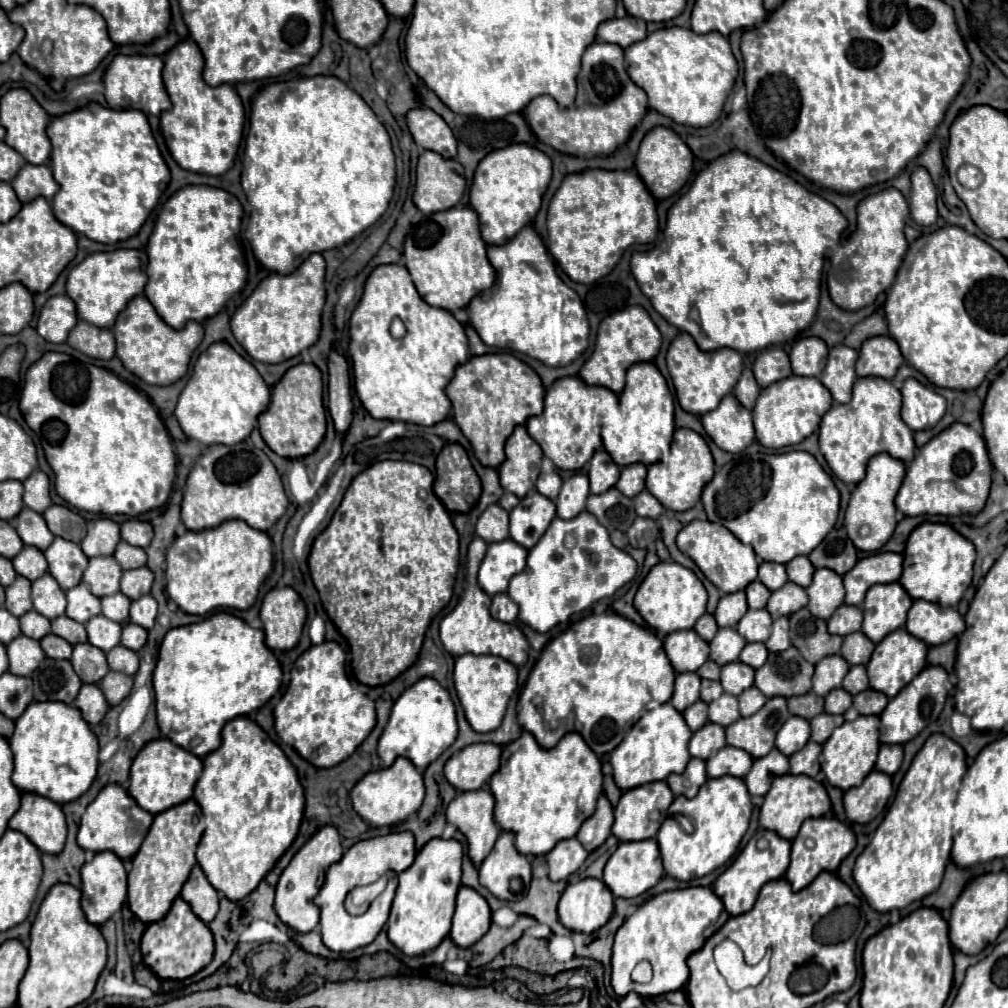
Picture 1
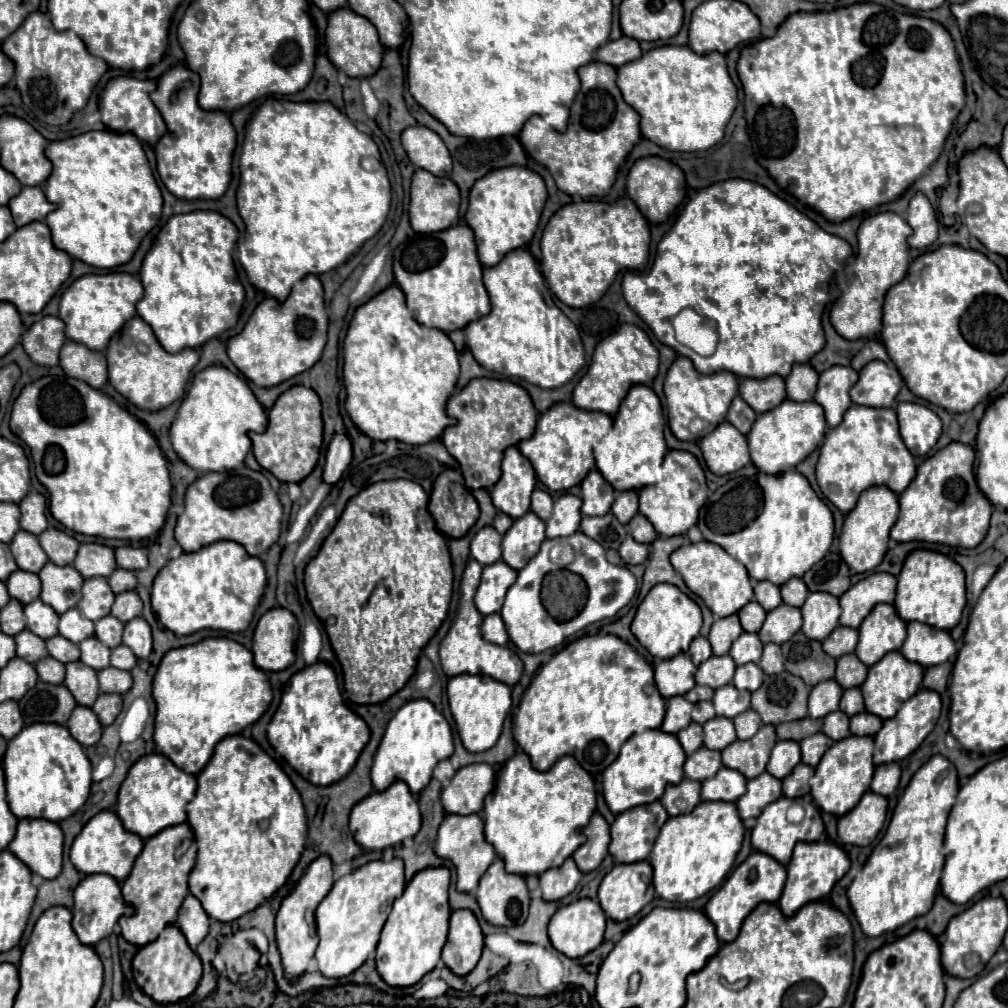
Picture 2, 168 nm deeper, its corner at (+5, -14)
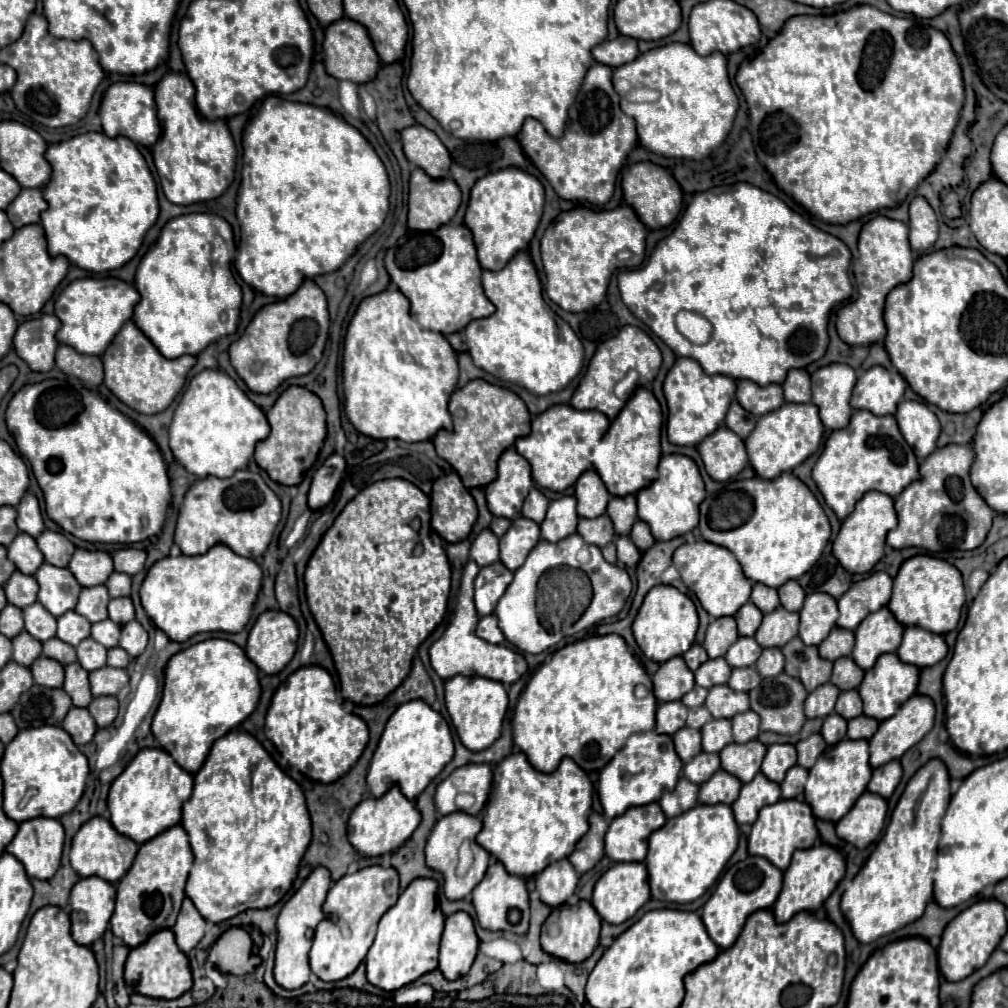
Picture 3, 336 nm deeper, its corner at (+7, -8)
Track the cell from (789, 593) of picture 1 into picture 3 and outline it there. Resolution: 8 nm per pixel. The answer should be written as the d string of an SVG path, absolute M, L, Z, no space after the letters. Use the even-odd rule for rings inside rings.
M784 606L764 614L764 620L754 634L762 648L782 648L790 638L798 634L798 612L788 612Z

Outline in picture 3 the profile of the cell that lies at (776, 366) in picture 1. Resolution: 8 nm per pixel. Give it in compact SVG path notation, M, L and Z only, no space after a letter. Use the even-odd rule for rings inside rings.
M738 380L736 400L746 410L750 410L754 416L762 416L762 414L768 414L770 410L776 410L778 406L782 406L784 394L782 394L780 384L758 386L752 380Z

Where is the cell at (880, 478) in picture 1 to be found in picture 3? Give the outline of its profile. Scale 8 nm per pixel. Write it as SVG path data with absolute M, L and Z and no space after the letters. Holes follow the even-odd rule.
M866 492L858 502L854 512L844 518L842 528L832 544L832 554L842 562L844 570L852 574L862 574L870 572L874 564L884 556L884 546L886 546L886 534L898 524L896 520L896 510L894 510L894 500L884 494L884 492Z

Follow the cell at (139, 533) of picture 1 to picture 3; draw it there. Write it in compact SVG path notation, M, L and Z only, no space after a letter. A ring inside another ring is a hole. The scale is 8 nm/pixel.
M120 548L112 554L112 558L114 558L114 570L134 576L136 572L140 572L144 568L146 552L138 550L138 548Z

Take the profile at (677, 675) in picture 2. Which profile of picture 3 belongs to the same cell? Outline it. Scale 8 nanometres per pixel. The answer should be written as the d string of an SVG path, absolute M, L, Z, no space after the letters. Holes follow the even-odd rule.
M670 658L670 662L660 664L660 668L652 676L652 682L658 702L670 702L680 700L694 688L694 674L686 666L684 658Z

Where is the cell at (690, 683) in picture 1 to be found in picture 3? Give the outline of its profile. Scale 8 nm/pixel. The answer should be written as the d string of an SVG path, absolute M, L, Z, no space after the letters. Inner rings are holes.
M660 702L658 710L656 710L656 732L658 734L674 734L676 730L680 730L686 724L686 714L688 708L680 702Z

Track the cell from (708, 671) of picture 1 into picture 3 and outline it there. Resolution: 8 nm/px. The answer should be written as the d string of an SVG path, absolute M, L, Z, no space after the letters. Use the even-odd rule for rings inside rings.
M694 686L688 694L682 696L682 702L688 706L688 708L696 708L696 706L702 706L704 700L708 696L708 690L702 688L702 686Z

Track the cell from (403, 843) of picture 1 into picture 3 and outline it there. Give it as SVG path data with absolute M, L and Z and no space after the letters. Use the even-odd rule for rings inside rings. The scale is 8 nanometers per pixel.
M368 866L336 880L322 906L324 920L318 924L314 934L314 944L310 950L312 972L324 982L336 982L350 976L366 958L376 936L378 920L390 906L394 906L398 896L400 882L398 872L392 866Z

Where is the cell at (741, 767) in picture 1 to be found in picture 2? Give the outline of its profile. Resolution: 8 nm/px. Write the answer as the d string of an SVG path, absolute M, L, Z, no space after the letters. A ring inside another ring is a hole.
M720 768L716 776L702 782L702 800L736 802L746 792L746 778L730 768Z

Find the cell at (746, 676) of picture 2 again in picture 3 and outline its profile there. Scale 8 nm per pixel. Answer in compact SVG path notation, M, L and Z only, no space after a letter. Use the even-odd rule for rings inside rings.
M746 666L746 668L734 668L732 670L732 676L728 680L728 686L732 690L738 690L738 692L750 692L754 690L758 684L760 684L760 674L756 672L754 666Z

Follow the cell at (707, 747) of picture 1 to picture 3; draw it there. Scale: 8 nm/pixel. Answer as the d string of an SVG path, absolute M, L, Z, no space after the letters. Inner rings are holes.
M700 752L700 754L696 754L690 762L684 764L684 776L686 776L690 782L694 782L694 784L702 784L702 782L706 782L718 768L720 768L720 756L718 756L718 754Z

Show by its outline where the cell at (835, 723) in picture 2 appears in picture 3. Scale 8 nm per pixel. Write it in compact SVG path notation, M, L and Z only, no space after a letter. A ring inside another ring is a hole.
M832 712L824 718L824 726L822 726L822 736L826 738L828 744L834 744L834 742L840 742L842 738L846 738L846 720Z

